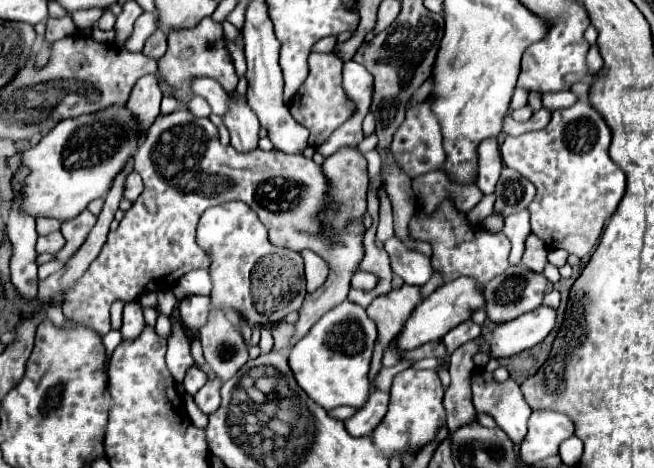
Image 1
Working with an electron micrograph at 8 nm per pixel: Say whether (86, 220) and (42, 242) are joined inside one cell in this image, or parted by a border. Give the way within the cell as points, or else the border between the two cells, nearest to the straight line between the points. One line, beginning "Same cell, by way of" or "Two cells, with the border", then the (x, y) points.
Two cells, with the border (53, 256), (55, 253), (58, 253), (61, 250), (61, 247), (65, 246), (65, 238), (63, 237), (61, 230)

